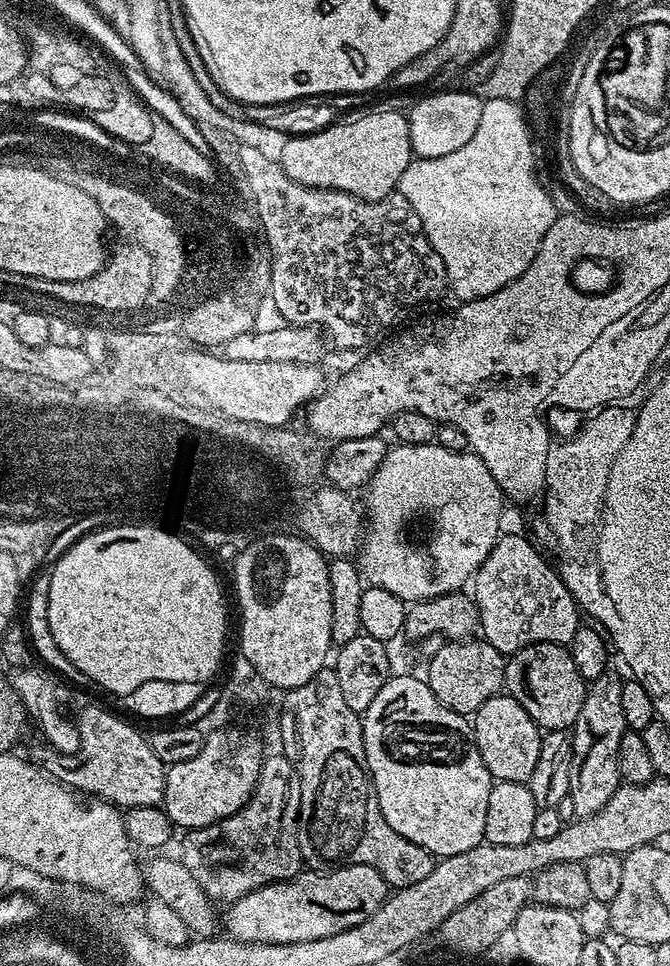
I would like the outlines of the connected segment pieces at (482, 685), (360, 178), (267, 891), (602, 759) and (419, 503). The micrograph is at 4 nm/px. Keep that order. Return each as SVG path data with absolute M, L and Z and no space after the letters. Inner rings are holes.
M483 638L444 642L427 661L426 679L434 698L438 698L442 706L468 718L478 711L482 702L503 689L505 659L505 653L494 650L494 646L490 646Z
M403 111L367 112L309 136L287 137L279 160L282 170L302 186L329 188L363 200L381 200L397 191L406 166L414 159L408 117Z
M346 864L339 868L331 870L304 870L300 875L293 876L290 880L277 880L275 884L267 884L258 890L254 890L250 894L246 894L242 898L231 901L227 905L228 913L223 913L222 924L228 927L227 935L236 940L241 940L244 943L298 943L306 942L308 939L326 938L327 935L338 934L339 931L344 931L347 928L358 926L365 917L374 914L379 910L381 904L388 899L390 895L390 885L380 877L378 870L374 870L370 866L362 866L361 864Z
M615 671L602 673L598 679L587 685L582 702L582 710L578 714L576 723L570 732L572 741L572 773L570 774L570 790L568 796L574 798L574 814L577 818L596 814L621 786L620 771L618 770L618 742L622 742L624 733L624 719L622 718L622 686L624 680L616 677Z
M435 442L397 443L395 447L385 451L383 462L362 492L362 512L366 517L366 527L358 549L361 577L371 587L390 590L390 594L398 594L398 598L405 602L433 600L439 596L459 593L459 588L475 577L502 535L500 515L506 503L504 489L498 486L482 458L471 450L451 452ZM416 519L428 527L425 540L415 540L408 536Z

